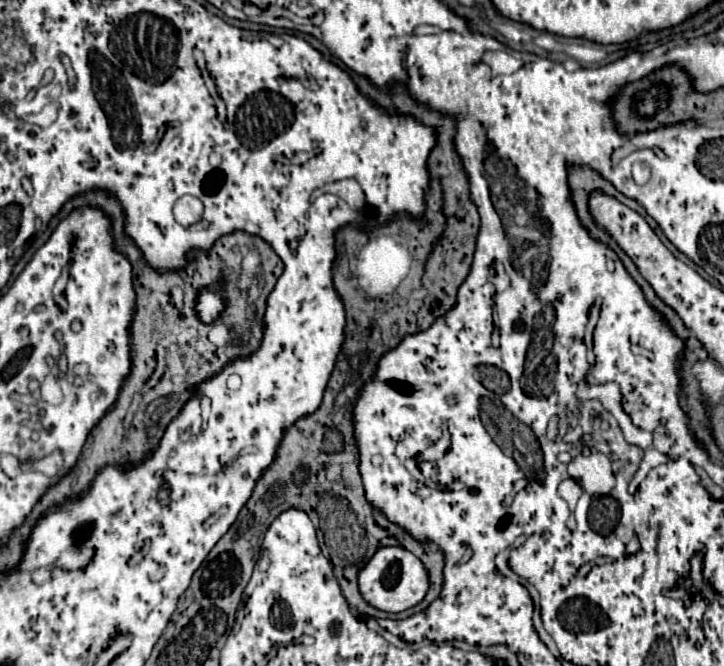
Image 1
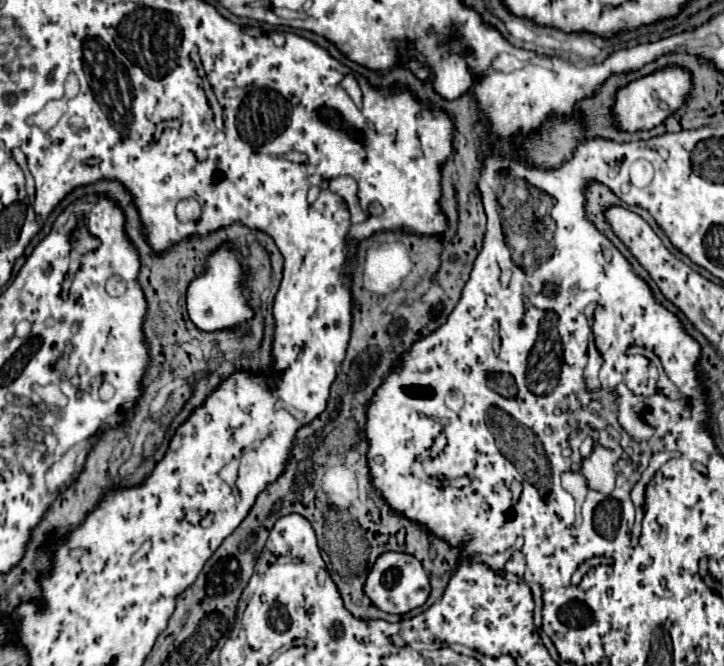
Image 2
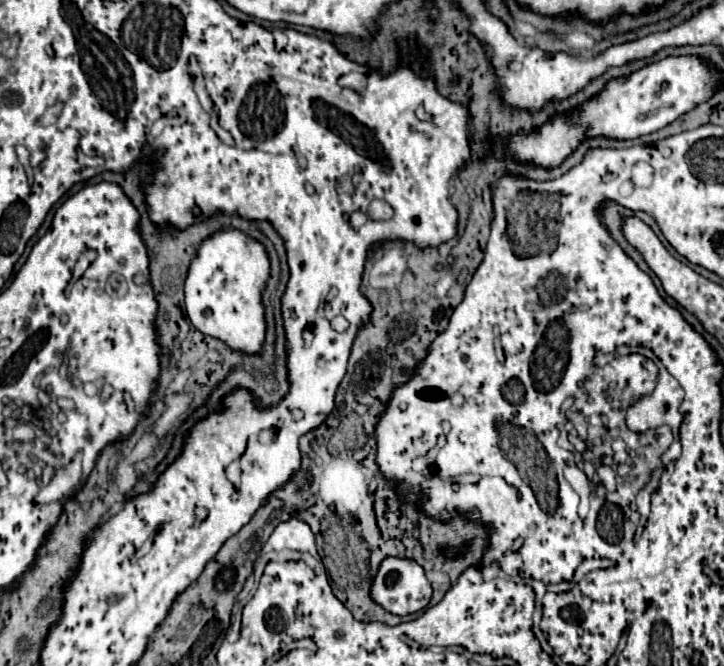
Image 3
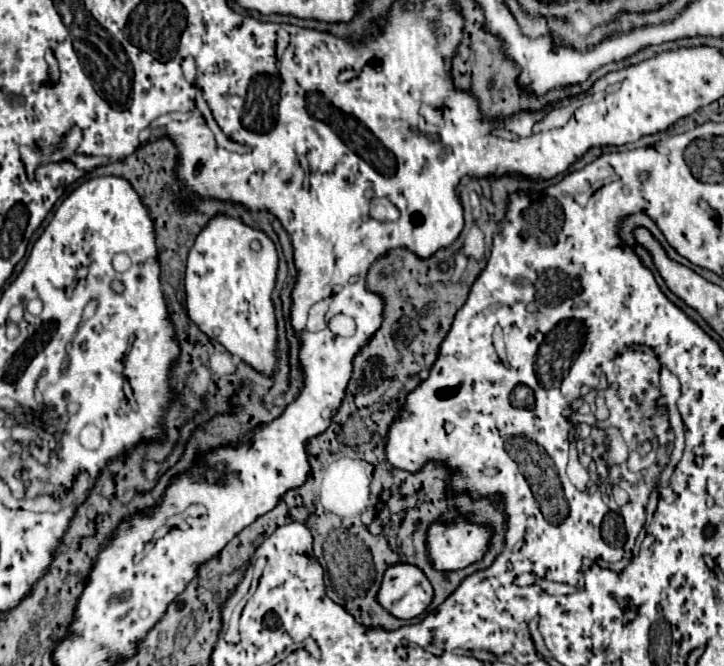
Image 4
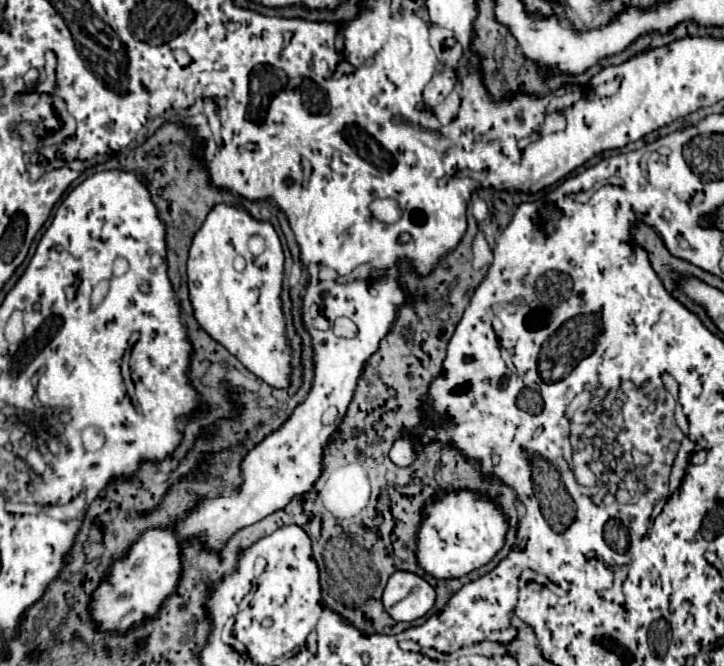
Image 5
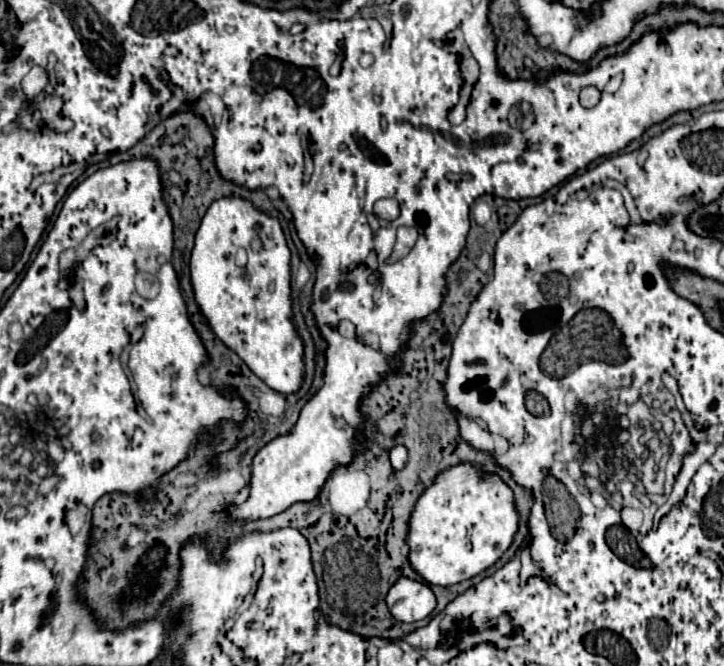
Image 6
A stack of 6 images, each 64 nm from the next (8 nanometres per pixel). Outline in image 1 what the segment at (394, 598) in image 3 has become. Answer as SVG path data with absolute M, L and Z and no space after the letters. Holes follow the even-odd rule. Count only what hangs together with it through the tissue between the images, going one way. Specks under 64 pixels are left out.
M386 546L376 550L376 554L358 570L358 588L362 598L382 610L382 612L402 612L418 604L428 592L428 574L422 562L402 546Z

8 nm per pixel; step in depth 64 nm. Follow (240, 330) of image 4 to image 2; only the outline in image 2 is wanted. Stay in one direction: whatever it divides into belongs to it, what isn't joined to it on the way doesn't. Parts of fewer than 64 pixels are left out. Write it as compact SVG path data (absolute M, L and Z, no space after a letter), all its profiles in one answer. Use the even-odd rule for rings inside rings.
M222 244L208 260L206 272L192 280L188 286L188 314L190 320L206 332L214 332L220 328L234 328L252 318L252 310L246 304L246 296L242 292L242 280L246 278L246 268L240 264L232 244Z

